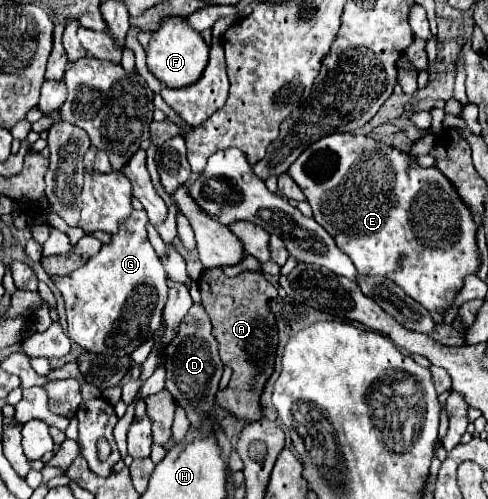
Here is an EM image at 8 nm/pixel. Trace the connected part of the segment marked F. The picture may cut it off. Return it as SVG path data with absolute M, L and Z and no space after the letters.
M166 16L162 18L160 28L150 38L150 44L146 48L146 64L148 70L168 88L190 86L202 76L208 64L208 46L202 34L188 24L186 16Z

